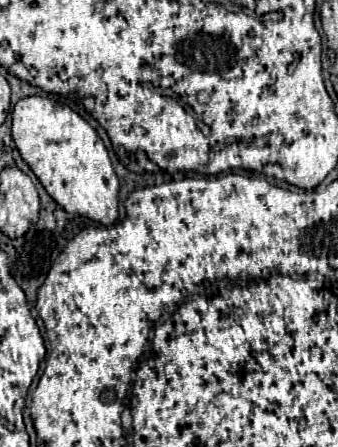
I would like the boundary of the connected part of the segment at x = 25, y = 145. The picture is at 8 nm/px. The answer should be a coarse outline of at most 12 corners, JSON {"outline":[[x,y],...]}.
{"outline":[[23,97],[13,141],[67,213],[117,219],[119,179],[71,107]]}

